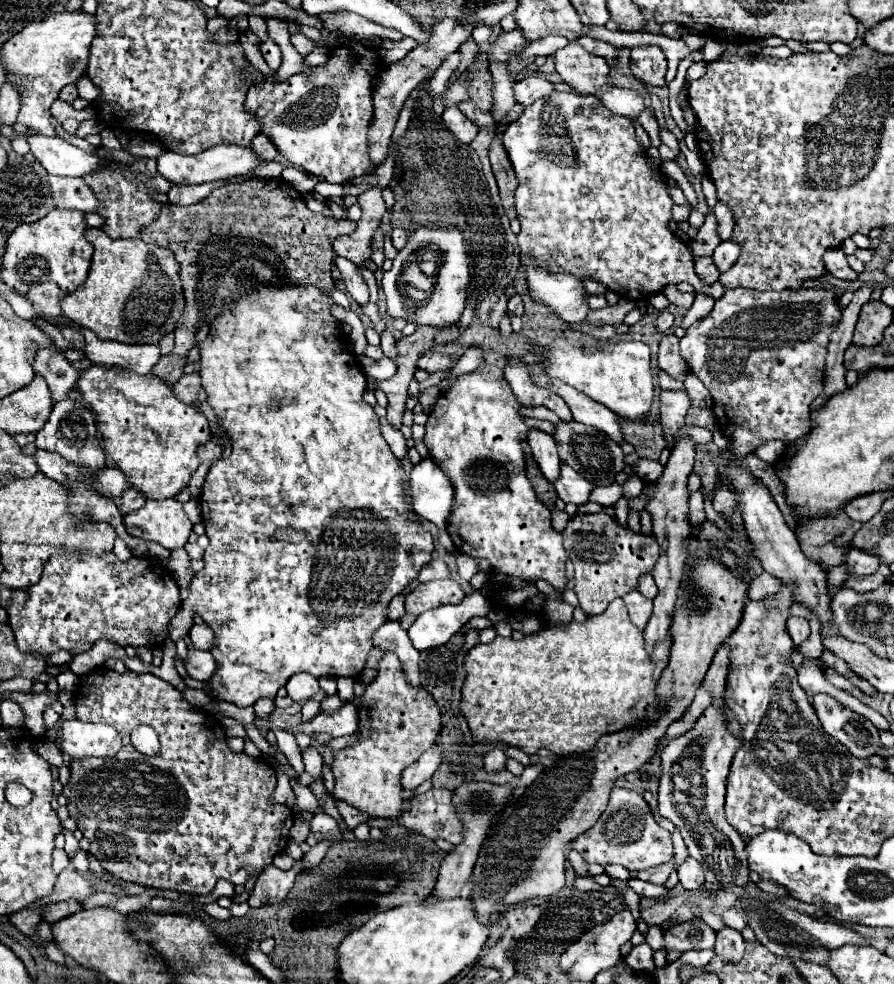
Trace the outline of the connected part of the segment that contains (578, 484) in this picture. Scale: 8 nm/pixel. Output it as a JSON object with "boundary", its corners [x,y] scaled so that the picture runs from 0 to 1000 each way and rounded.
{"boundary":[[[629,470],[626,473],[626,485],[622,487],[620,497],[622,497],[624,505],[631,511],[651,513],[651,511],[658,509],[662,493],[653,485],[649,485],[649,481],[644,481],[640,475]]]}

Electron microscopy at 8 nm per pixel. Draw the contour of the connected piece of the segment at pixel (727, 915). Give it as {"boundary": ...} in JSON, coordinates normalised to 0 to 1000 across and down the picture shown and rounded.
{"boundary":[[[819,920],[819,922],[812,924],[805,932],[808,932],[808,938],[810,938],[810,940],[821,942],[821,944],[826,944],[826,946],[830,946],[832,940],[834,940],[834,936],[837,936],[837,932],[832,932],[832,924],[828,926],[828,920]]]}

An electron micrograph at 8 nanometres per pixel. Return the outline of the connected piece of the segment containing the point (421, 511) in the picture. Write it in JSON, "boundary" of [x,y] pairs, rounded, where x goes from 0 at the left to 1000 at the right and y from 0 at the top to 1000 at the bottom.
{"boundary":[[[481,464],[463,473],[456,485],[456,503],[461,505],[463,521],[479,527],[490,538],[499,538],[508,497]]]}

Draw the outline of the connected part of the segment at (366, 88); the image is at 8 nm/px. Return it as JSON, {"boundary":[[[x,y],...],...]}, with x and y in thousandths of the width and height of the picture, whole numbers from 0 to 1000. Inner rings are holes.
{"boundary":[[[385,42],[383,48],[376,48],[369,56],[369,62],[360,68],[349,68],[340,74],[327,76],[315,84],[304,86],[306,109],[302,115],[291,115],[291,101],[282,99],[282,92],[275,95],[273,109],[293,125],[293,135],[302,139],[309,151],[329,168],[340,172],[347,178],[362,178],[367,186],[387,186],[396,180],[409,178],[414,172],[412,162],[412,129],[416,123],[416,84],[423,74],[423,54],[405,42]]]}

